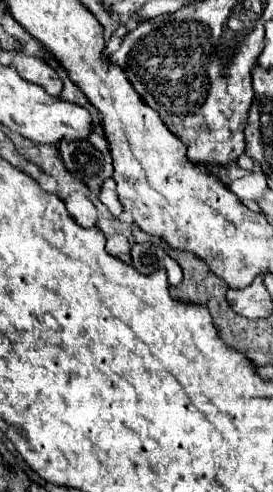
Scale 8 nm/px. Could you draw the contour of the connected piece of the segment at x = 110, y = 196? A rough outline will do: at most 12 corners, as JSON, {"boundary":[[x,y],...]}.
{"boundary":[[106,187],[100,189],[100,201],[112,211],[120,215],[122,205],[116,197],[116,191]]}

